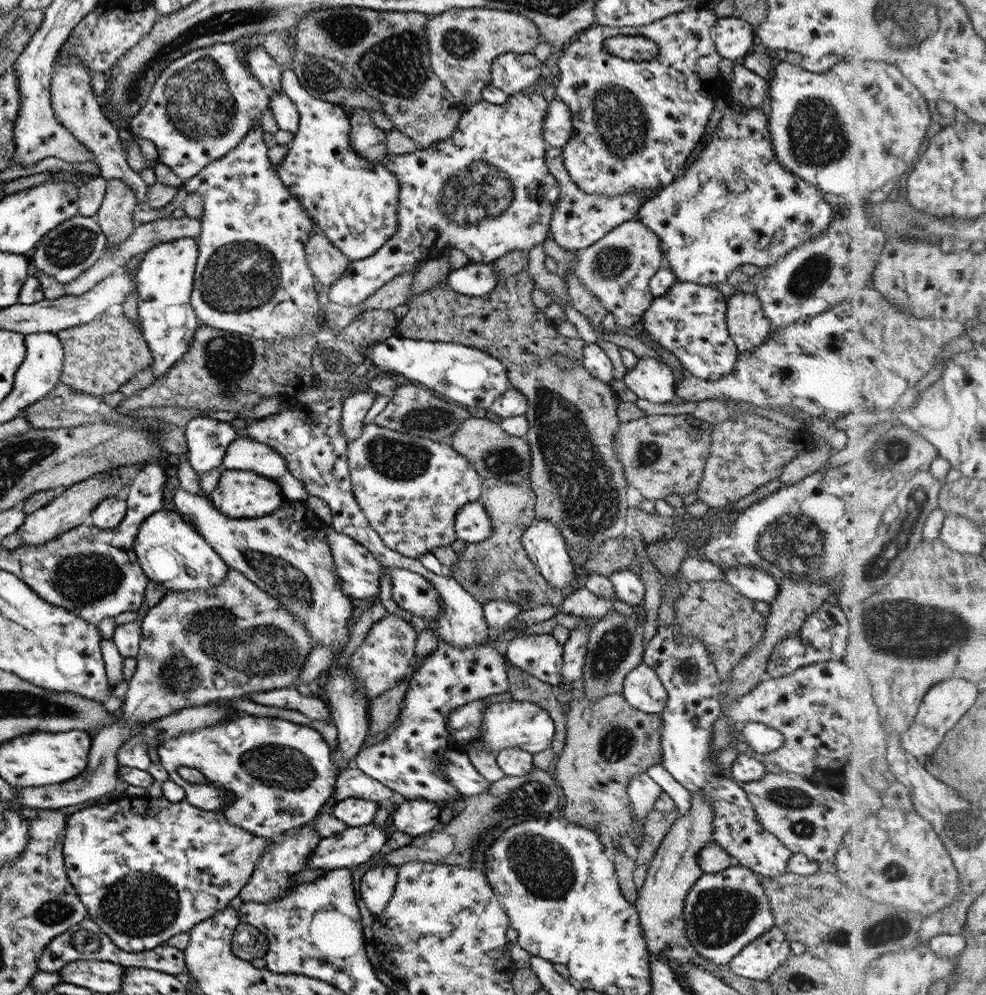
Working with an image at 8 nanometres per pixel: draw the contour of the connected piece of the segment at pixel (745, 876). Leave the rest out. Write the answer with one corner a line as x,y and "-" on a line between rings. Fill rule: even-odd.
742,865
699,876
688,890
682,910
685,936
695,952
724,967
746,944
774,926
768,898
757,875

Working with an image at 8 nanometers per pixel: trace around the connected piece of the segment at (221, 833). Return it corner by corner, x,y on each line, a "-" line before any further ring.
147,794
142,797
123,796
103,804
85,807
76,813
68,814
66,816
64,831
62,844
64,872
85,908
86,917
93,924
96,924
97,928
107,938
110,938
114,945
130,953
151,950
155,946
165,943
170,936
188,932
195,924
199,924
199,922
207,920
207,918
214,916
217,912
222,912
225,908
228,908
229,900
239,894
239,890
247,883
249,876
255,870
255,864
259,860
259,856
263,856
263,852
271,844
271,838
253,836
249,831
243,830
240,826
229,824
220,813
195,808
185,800
169,802
163,796
152,798

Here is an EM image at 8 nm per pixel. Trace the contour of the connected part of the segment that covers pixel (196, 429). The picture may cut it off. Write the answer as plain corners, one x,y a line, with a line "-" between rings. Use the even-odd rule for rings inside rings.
205,417
190,419
183,432
187,446
186,456
197,475
221,467
229,442
239,434
229,422

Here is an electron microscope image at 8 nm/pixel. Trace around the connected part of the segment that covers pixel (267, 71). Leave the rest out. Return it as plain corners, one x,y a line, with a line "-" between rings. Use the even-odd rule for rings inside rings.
253,47
245,56
248,71
262,84
263,88
273,93
282,91
279,86
280,71
278,64
267,52
259,47

